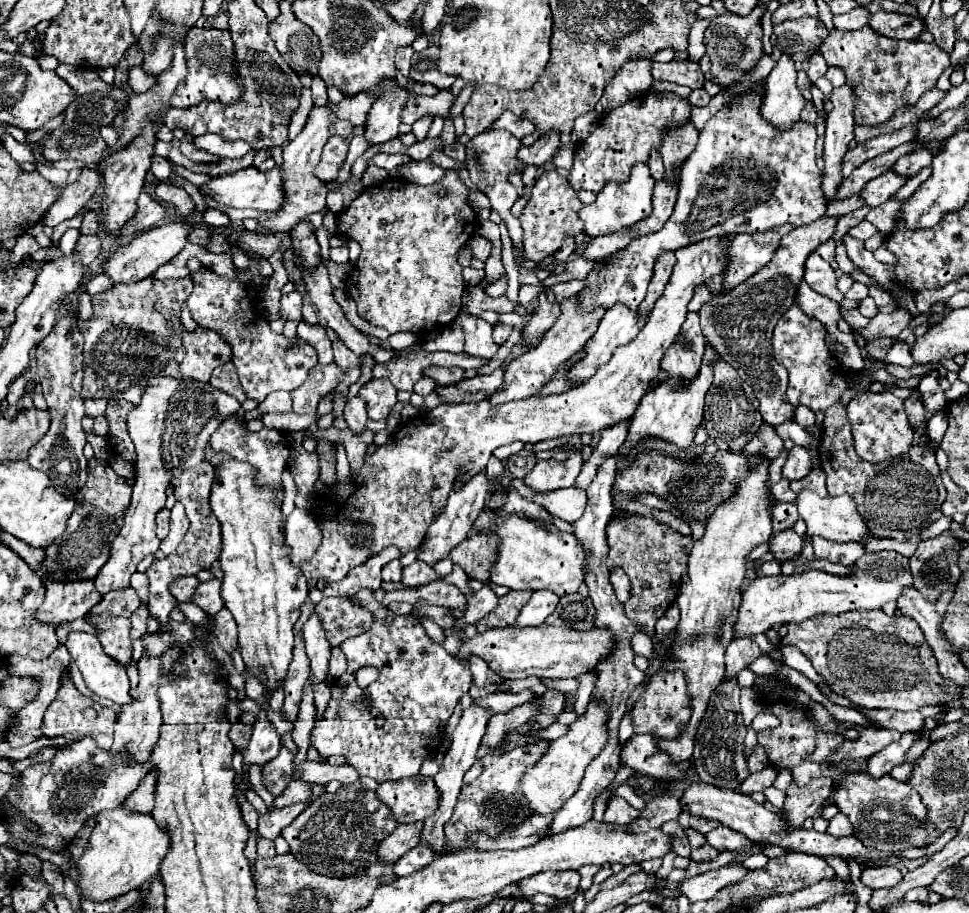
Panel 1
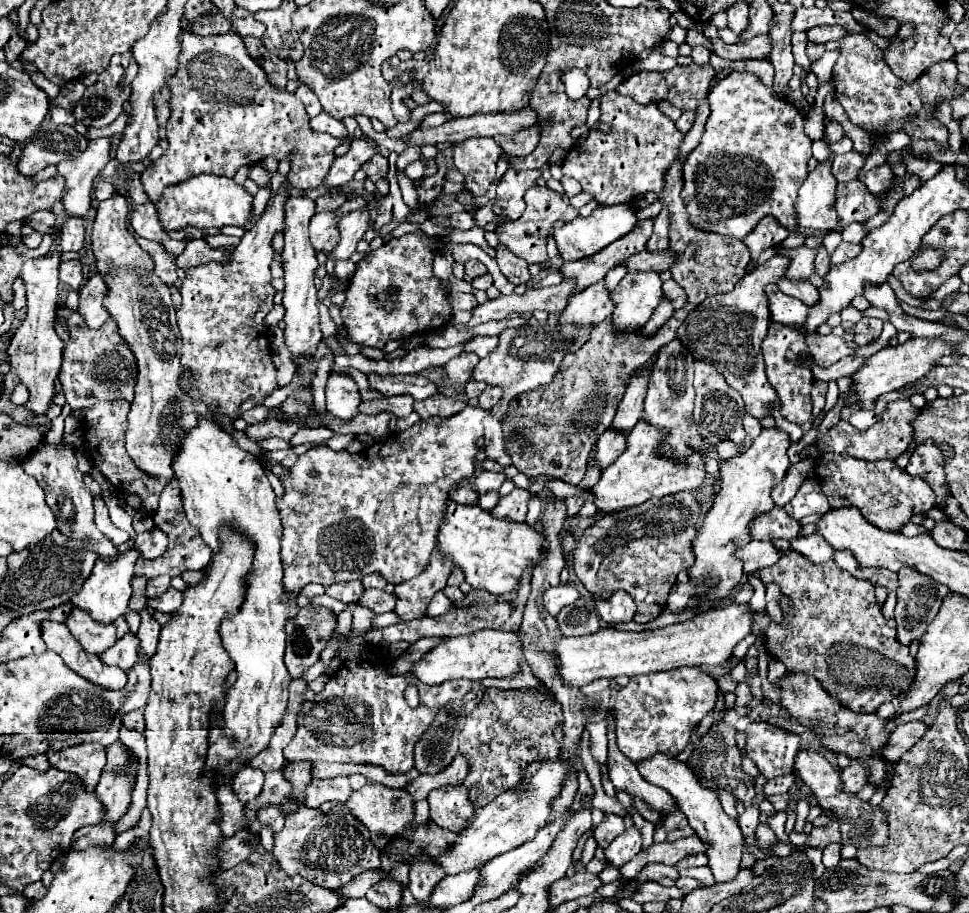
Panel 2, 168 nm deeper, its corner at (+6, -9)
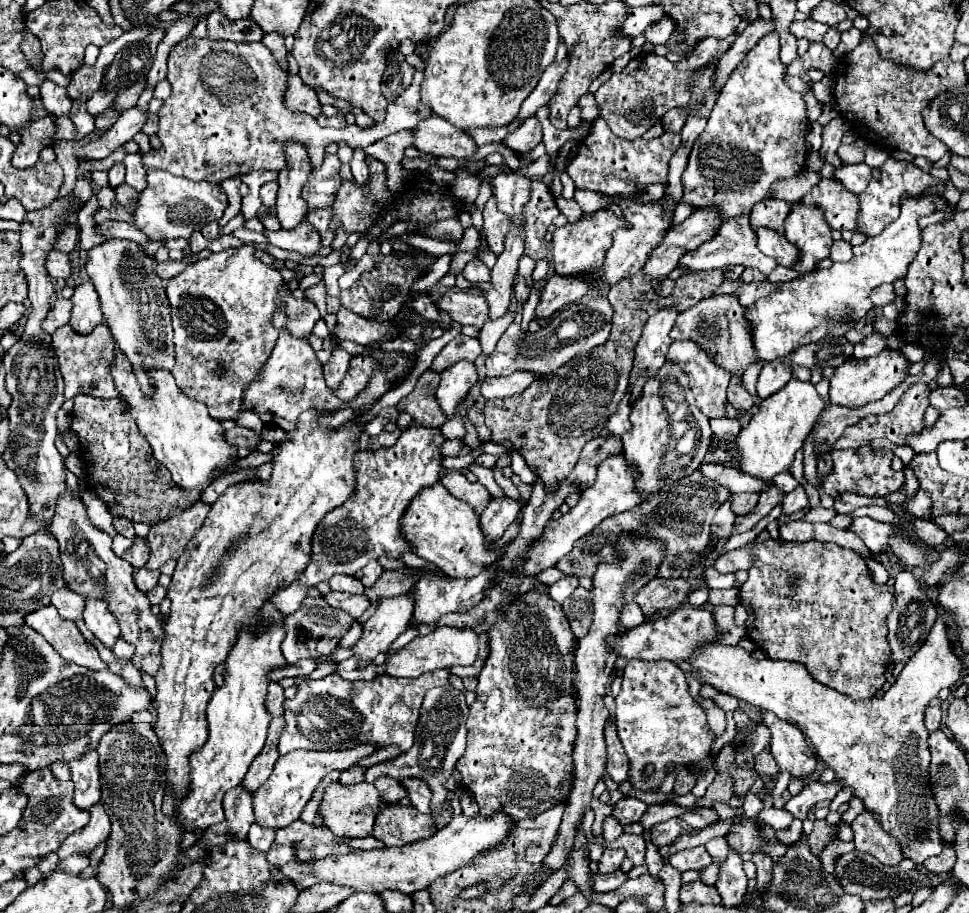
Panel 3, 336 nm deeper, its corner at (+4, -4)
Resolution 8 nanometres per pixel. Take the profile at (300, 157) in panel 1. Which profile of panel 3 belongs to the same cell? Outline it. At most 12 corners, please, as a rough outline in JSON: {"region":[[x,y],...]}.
{"region":[[242,245],[166,285],[176,385],[216,421],[276,343],[282,277]]}

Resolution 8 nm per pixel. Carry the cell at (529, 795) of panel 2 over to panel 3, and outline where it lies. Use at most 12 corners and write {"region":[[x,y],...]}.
{"region":[[508,817],[454,819],[402,845],[300,861],[356,893],[412,895],[502,841]]}

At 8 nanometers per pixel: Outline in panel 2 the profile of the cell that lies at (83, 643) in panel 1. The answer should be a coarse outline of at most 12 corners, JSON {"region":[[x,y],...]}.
{"region":[[42,622],[42,640],[68,668],[106,690],[122,690],[126,672],[106,666],[64,624]]}

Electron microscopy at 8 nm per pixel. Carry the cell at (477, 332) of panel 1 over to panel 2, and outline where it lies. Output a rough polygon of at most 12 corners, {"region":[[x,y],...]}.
{"region":[[462,352],[444,366],[452,382],[470,380],[478,354]]}

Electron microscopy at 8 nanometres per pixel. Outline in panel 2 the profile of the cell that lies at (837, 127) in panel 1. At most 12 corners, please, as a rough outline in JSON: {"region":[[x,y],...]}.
{"region":[[820,162],[798,192],[798,234],[834,230],[836,178]]}

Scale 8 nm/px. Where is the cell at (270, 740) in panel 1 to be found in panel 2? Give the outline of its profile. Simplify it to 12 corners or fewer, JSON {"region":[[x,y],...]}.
{"region":[[246,764],[232,788],[246,804],[260,794],[264,772]]}

